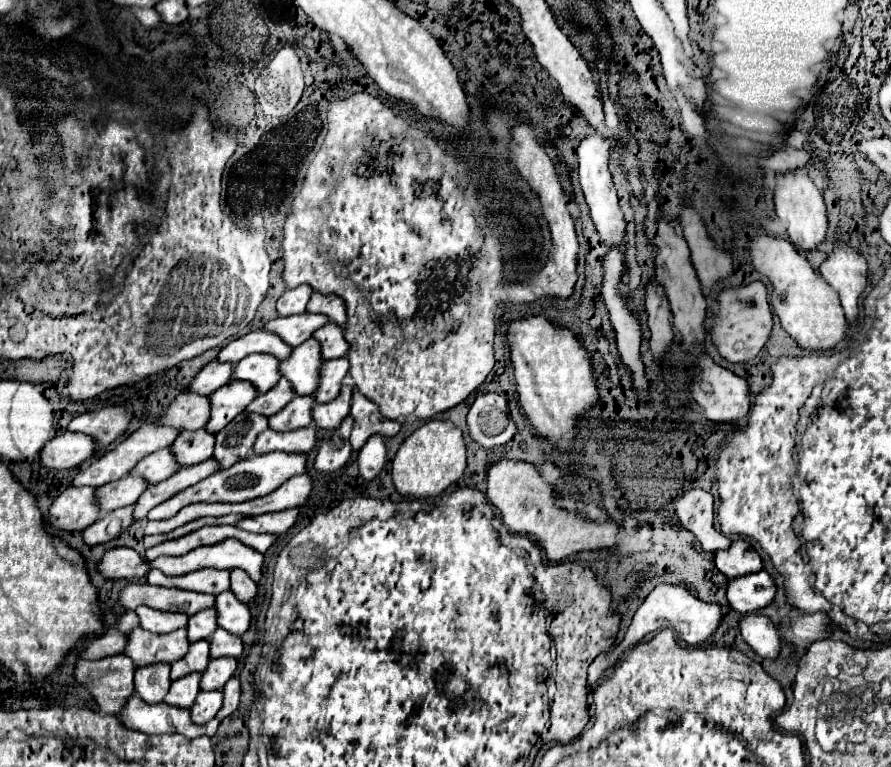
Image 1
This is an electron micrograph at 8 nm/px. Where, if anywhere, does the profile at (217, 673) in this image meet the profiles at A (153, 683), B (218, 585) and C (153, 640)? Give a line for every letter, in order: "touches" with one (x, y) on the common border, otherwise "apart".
A: apart
B: apart
C: apart

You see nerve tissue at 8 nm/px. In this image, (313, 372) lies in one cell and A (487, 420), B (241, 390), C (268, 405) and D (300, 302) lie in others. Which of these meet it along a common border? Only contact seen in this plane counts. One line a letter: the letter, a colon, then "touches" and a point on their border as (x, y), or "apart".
A: apart
B: apart
C: touches (289, 383)
D: apart

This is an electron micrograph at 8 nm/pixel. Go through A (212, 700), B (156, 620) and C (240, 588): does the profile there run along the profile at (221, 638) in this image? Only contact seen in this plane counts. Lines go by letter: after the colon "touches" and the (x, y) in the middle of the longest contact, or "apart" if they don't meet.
A: apart
B: apart
C: apart

